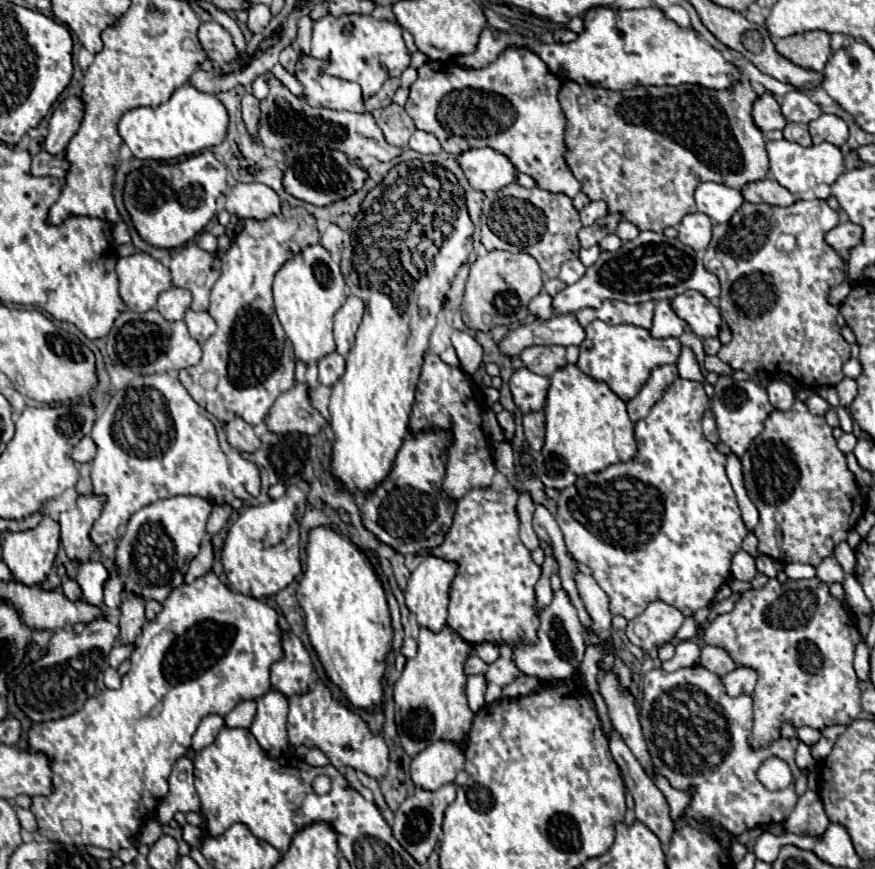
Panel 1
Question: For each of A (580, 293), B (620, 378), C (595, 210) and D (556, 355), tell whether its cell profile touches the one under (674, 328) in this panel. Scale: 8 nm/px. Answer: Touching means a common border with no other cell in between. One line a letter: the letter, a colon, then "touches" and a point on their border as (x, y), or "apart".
A: touches (662, 299)
B: touches (661, 338)
C: apart
D: apart

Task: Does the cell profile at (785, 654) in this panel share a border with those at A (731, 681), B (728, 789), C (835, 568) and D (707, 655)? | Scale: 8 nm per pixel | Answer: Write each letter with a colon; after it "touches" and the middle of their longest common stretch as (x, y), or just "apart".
A: touches (754, 671)
B: touches (752, 728)
C: touches (822, 581)
D: touches (724, 651)

